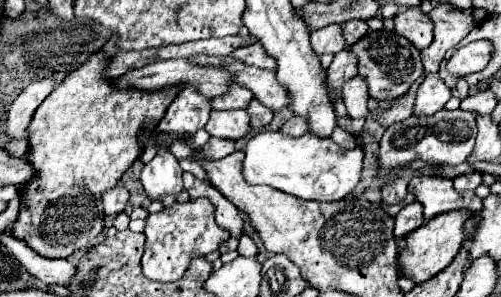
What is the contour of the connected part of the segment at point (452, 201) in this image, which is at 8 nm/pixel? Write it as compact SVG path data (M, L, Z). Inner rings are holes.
M412 177L408 189L416 197L416 201L422 203L426 219L456 209L468 209L472 213L478 213L482 207L482 201L472 191L456 193L452 181L444 177Z

